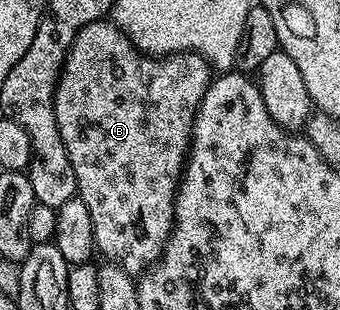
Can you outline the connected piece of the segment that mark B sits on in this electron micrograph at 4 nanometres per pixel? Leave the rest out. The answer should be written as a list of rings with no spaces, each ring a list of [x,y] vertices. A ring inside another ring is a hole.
[[[110,19],[94,21],[81,31],[77,31],[75,42],[63,61],[63,69],[59,72],[59,82],[55,85],[55,118],[57,131],[61,135],[61,143],[65,143],[65,151],[69,155],[69,163],[73,163],[73,175],[77,175],[76,194],[89,207],[89,215],[93,215],[93,231],[95,232],[95,248],[106,260],[119,265],[132,275],[139,275],[159,260],[164,247],[175,226],[175,190],[179,188],[179,179],[183,175],[183,166],[187,163],[187,154],[191,151],[191,132],[195,126],[195,113],[199,109],[201,99],[213,80],[213,70],[208,61],[199,53],[184,51],[168,53],[165,57],[152,57],[142,53],[134,43]]]

